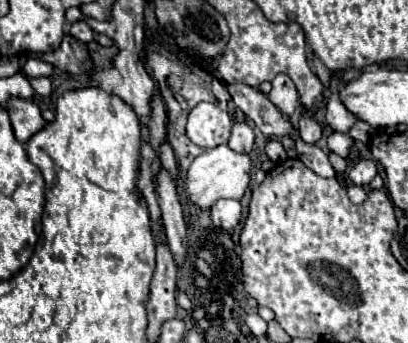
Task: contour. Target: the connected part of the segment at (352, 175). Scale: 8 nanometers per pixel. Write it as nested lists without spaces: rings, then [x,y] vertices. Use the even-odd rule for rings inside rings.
[[[359,159],[349,169],[348,177],[355,185],[369,185],[369,181],[375,177],[375,173],[377,173],[375,159]]]

